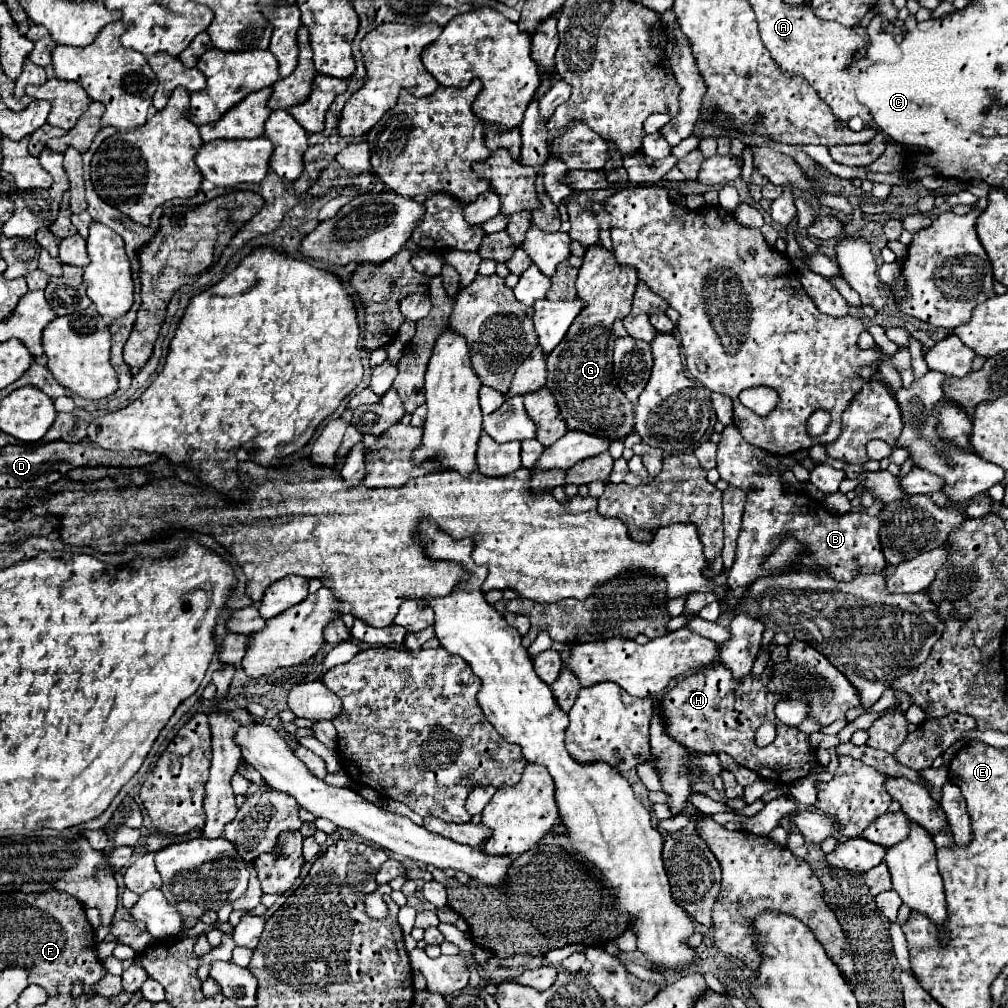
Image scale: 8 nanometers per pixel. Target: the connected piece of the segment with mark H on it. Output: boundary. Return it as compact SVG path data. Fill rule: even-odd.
M719 661L707 665L695 675L681 679L657 701L657 709L665 721L667 735L691 751L729 753L739 765L749 767L761 777L775 783L793 783L795 779L807 777L821 767L815 749L809 747L807 735L797 727L787 727L777 721L773 707L779 697L771 695L765 689L767 681L767 673L763 673L761 679L747 675L741 681L733 681L731 671ZM763 723L773 723L777 727L777 737L771 745L759 749L755 745L755 733Z

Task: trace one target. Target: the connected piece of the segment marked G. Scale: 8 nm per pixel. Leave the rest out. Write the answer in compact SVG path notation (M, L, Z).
M603 245L587 249L575 281L577 295L585 301L585 309L569 327L563 343L547 355L549 377L545 387L557 397L569 429L607 439L623 439L633 431L633 403L621 393L613 377L613 321L629 315L637 281L635 269L615 263L613 251L607 251Z

